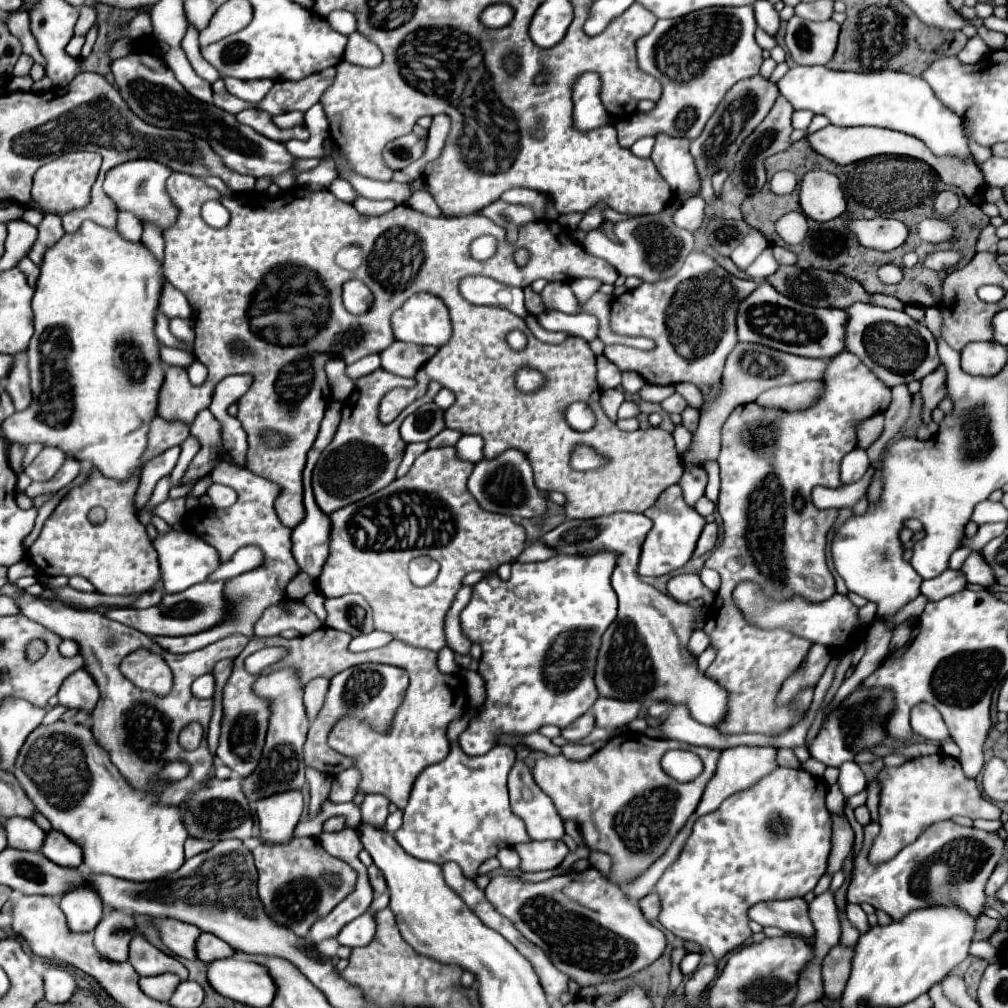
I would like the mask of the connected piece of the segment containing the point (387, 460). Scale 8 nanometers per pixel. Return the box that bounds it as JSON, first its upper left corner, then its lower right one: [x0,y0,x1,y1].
[312,368,442,514]

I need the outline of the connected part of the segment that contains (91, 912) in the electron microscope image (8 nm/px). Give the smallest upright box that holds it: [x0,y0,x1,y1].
[60,888,102,932]

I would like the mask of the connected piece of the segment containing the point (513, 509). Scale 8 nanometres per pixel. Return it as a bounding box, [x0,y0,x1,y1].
[468,450,546,518]

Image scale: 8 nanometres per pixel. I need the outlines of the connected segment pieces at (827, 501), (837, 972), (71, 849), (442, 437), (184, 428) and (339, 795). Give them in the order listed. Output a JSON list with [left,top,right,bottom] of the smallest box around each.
[[812,468,874,508],[822,944,852,1000],[40,830,82,868],[428,430,462,448],[142,418,190,466],[330,768,360,804]]

